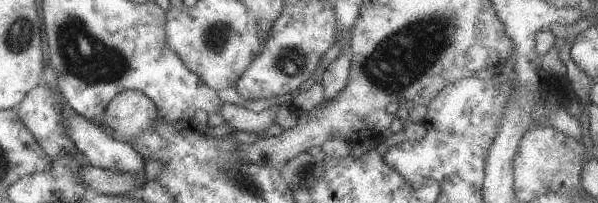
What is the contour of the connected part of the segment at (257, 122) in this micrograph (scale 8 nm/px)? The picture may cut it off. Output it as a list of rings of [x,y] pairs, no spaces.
[[[223,102],[216,114],[220,115],[234,130],[255,133],[256,136],[261,137],[266,129],[274,123],[274,116],[280,107],[282,104],[268,107],[257,113],[238,105]]]

